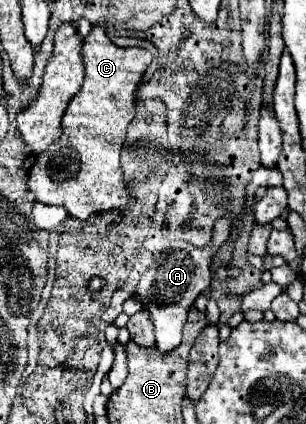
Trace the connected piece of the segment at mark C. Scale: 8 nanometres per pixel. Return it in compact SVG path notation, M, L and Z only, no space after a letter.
M95 26L83 42L83 62L85 62L85 82L81 92L71 100L63 116L63 134L53 142L29 170L29 188L35 200L41 204L65 206L73 218L87 220L91 214L125 208L129 204L129 186L123 178L119 154L125 142L127 126L135 118L135 92L137 86L151 64L151 52L145 48L119 48L115 46L101 26Z

